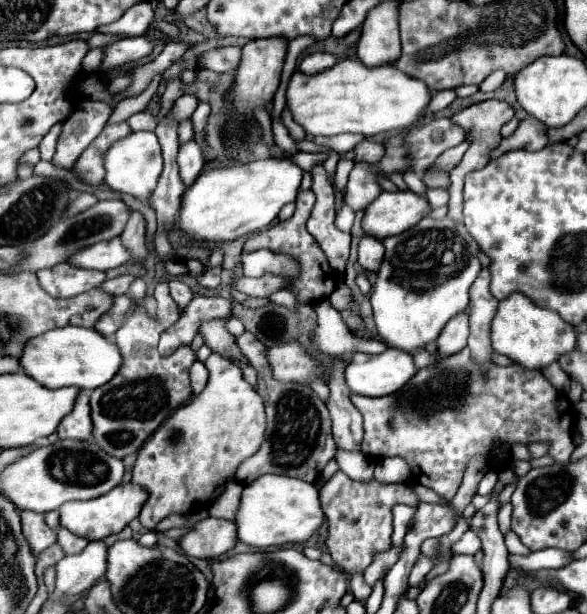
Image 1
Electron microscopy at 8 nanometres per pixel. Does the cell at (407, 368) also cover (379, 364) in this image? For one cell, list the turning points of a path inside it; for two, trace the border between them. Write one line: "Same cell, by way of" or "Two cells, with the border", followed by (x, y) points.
Same cell, by way of (393, 365)

